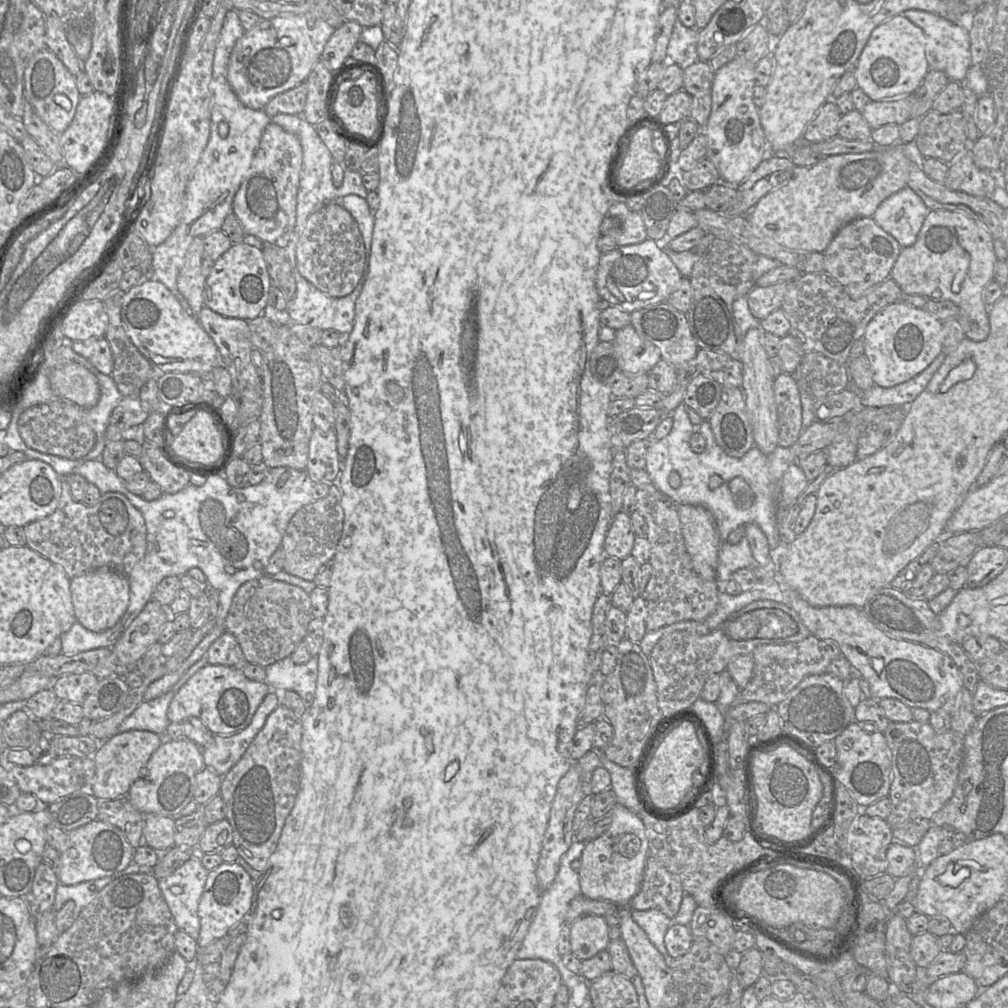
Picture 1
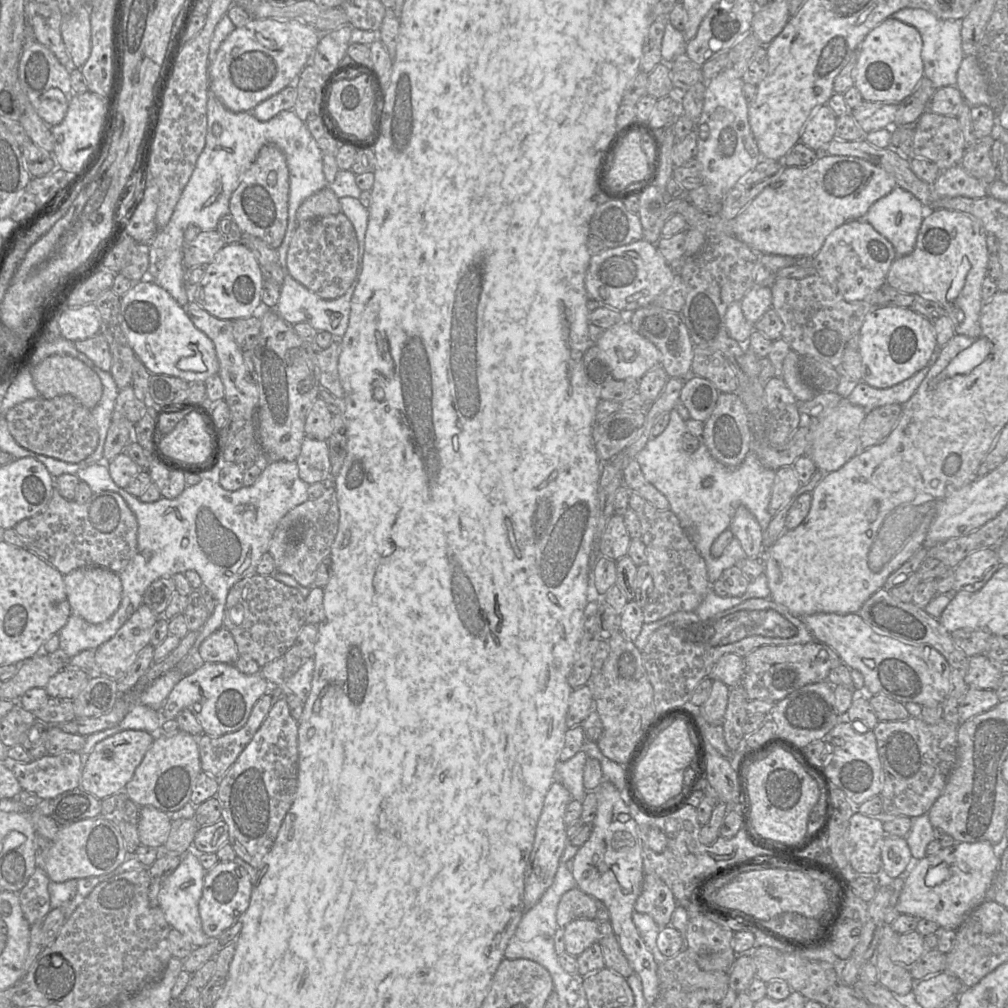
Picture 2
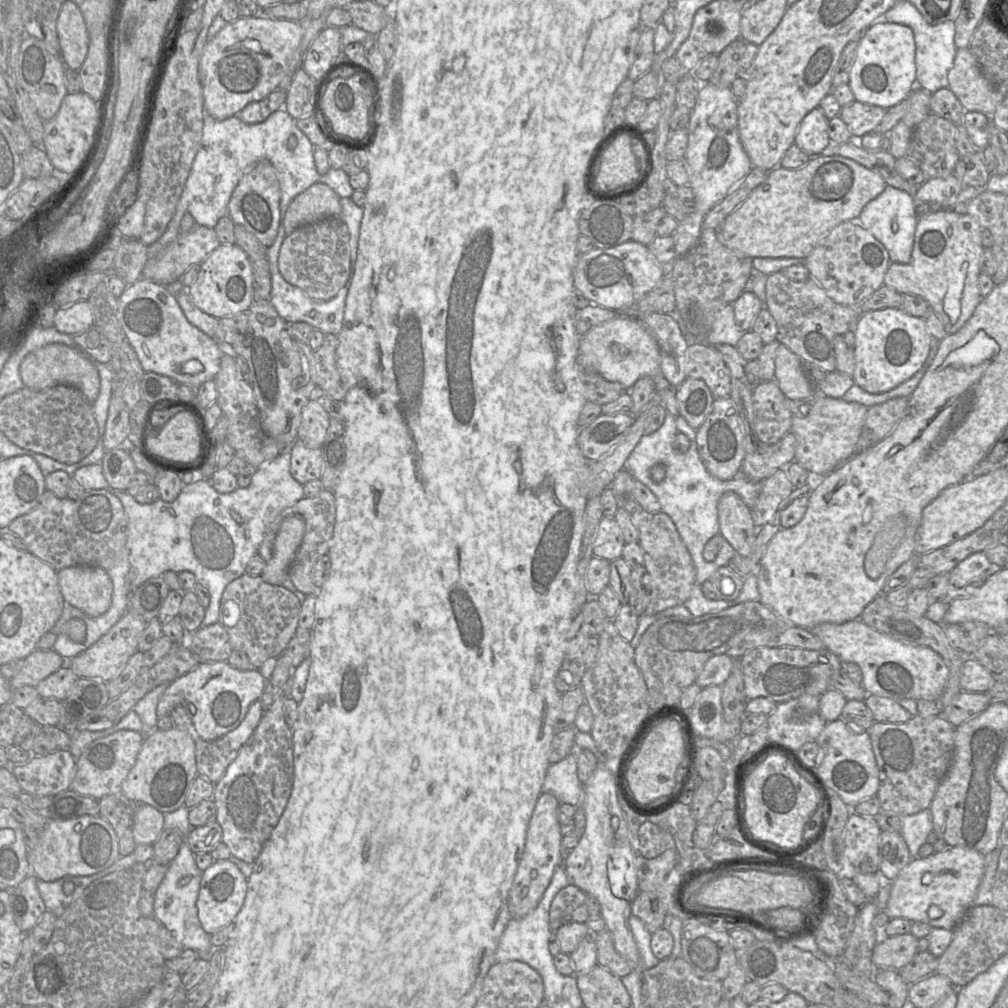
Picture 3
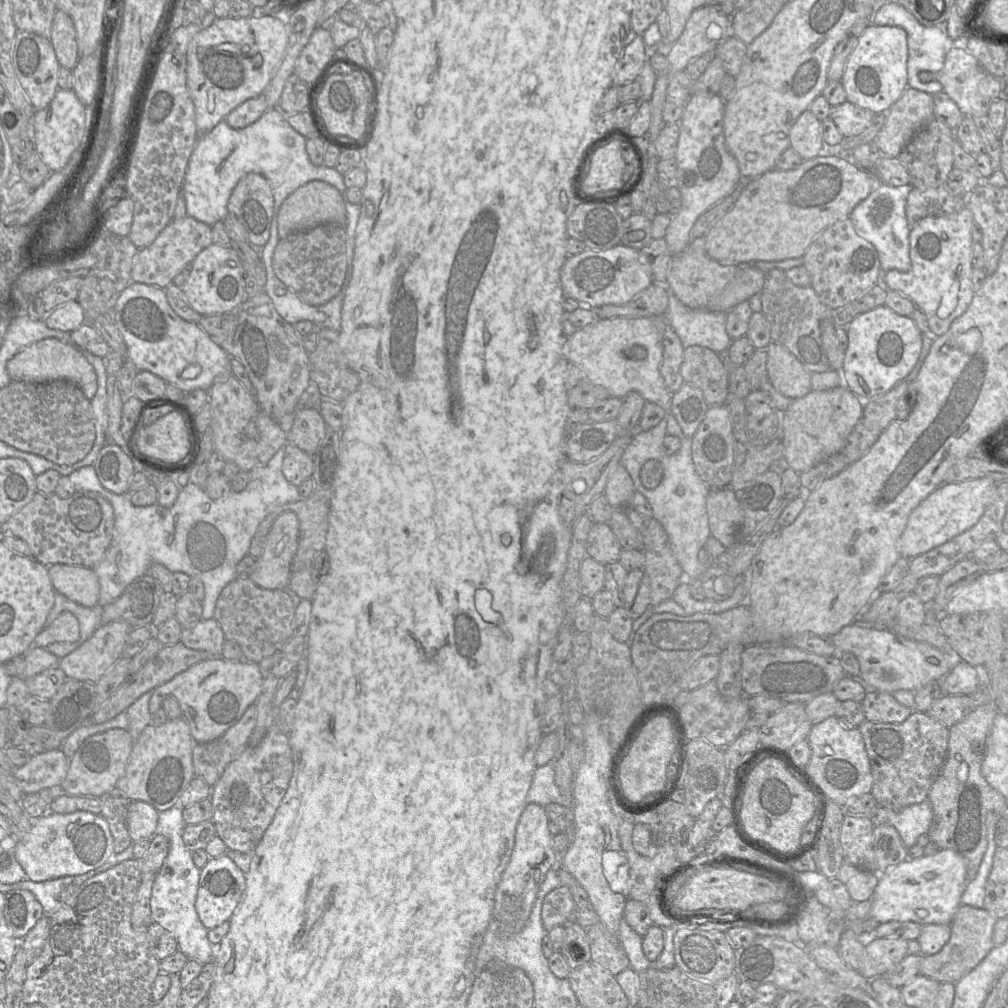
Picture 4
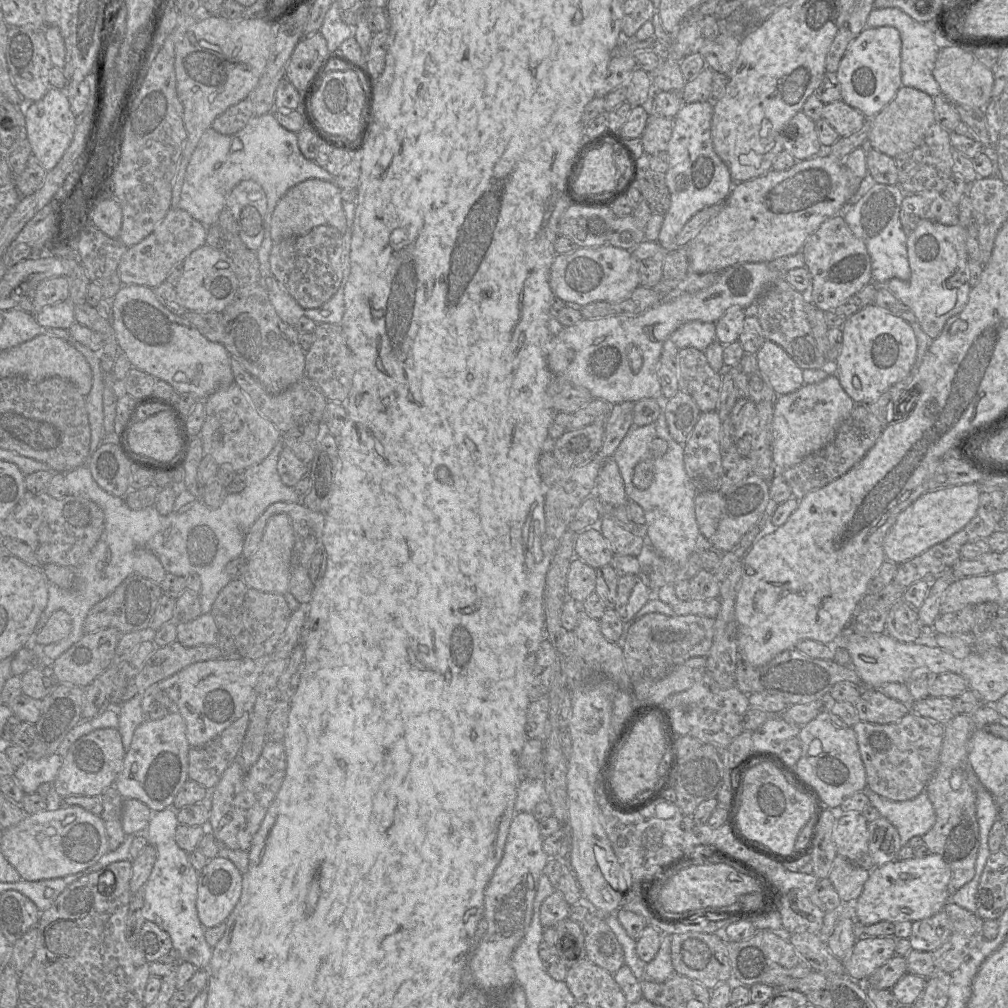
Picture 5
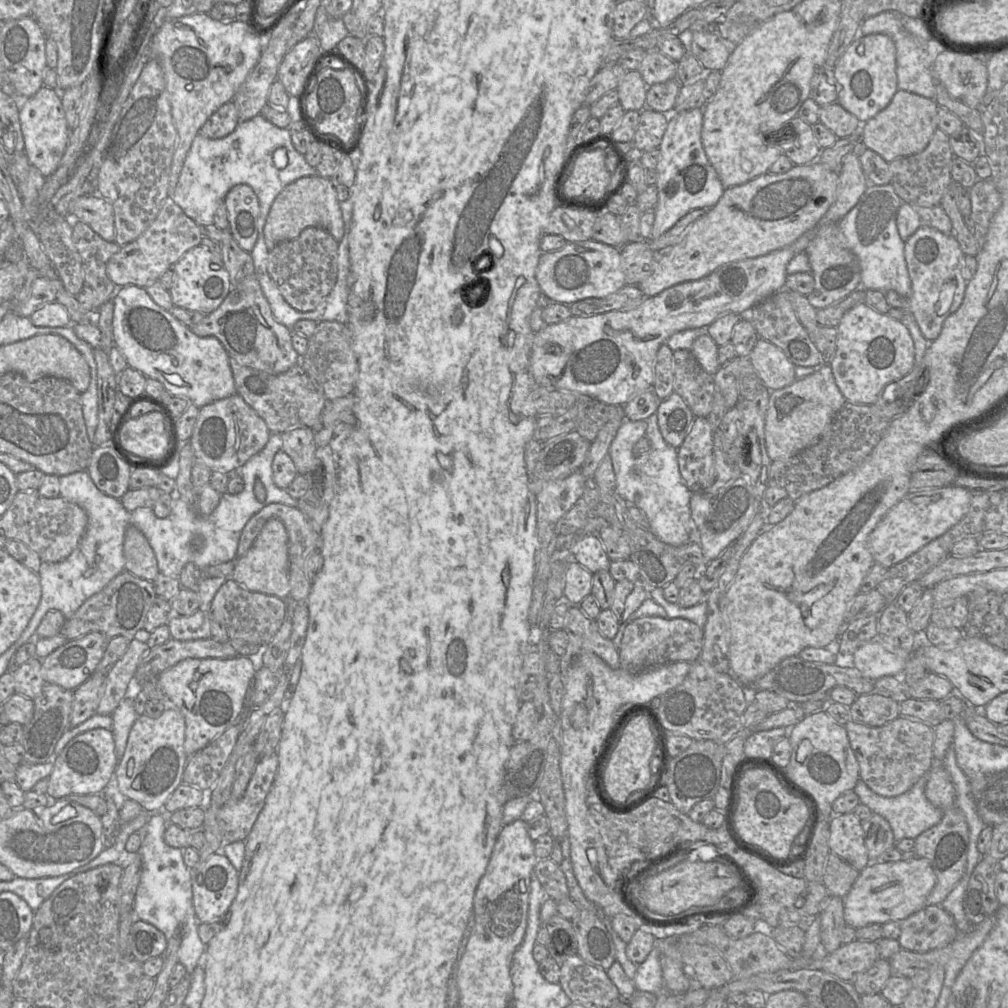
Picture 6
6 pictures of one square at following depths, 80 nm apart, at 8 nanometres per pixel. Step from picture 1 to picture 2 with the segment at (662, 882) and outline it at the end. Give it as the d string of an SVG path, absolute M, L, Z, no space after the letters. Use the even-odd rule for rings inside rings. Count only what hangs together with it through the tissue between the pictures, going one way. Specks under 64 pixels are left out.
M655 874L644 875L634 911L650 915L660 929L670 925L677 907L671 889Z

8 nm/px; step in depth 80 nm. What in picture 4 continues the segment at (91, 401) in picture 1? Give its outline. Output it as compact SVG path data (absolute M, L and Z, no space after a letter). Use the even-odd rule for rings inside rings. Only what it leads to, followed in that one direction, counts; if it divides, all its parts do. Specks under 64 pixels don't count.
M46 338L22 349L7 362L6 368L11 380L15 381L27 383L70 381L76 384L89 400L93 399L98 389L95 369L86 357L71 345L56 338Z

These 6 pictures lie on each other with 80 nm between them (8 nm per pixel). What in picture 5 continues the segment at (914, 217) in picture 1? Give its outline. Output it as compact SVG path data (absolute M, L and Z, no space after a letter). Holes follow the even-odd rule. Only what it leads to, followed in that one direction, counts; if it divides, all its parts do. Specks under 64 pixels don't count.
M876 183L860 199L853 199L851 205L841 213L851 232L861 239L869 252L872 264L872 279L877 286L885 286L891 278L909 280L911 269L908 261L907 238L900 222L900 207L905 194L898 185Z

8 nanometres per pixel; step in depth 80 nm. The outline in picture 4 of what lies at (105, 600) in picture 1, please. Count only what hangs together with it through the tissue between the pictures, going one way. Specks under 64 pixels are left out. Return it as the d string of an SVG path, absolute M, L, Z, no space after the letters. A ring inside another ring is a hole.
M68 564L46 566L56 592L86 607L98 603L100 585L93 568Z

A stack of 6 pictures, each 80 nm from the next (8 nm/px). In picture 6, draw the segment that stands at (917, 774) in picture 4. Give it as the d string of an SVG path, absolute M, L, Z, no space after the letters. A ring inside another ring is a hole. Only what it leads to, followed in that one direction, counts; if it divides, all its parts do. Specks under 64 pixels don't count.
M899 716L878 727L853 720L844 727L859 764L860 779L879 795L893 797L908 791L931 768L934 727L925 722Z

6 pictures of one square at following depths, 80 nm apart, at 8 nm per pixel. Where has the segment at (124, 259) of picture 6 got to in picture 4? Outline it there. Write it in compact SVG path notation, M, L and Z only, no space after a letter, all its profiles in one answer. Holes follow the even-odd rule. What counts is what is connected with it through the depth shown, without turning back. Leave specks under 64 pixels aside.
M191 216L172 219L148 247L139 249L133 259L131 282L166 288L175 276L206 247L212 244L211 226Z

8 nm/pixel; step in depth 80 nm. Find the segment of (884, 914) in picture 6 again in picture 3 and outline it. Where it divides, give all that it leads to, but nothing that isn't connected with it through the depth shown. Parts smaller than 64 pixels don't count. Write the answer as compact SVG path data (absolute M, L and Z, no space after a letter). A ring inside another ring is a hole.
M965 846L934 852L925 858L914 857L892 881L884 911L890 919L905 918L931 927L953 930L974 906L985 868L985 856Z

